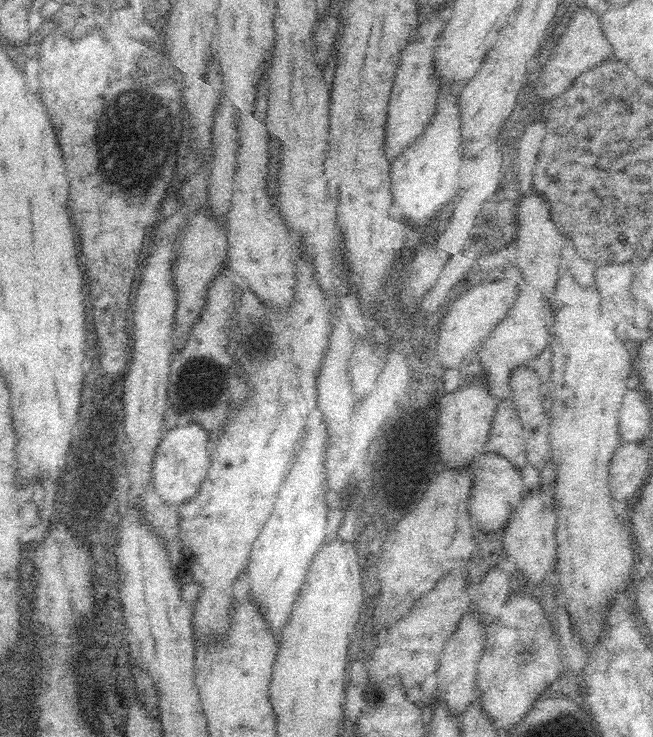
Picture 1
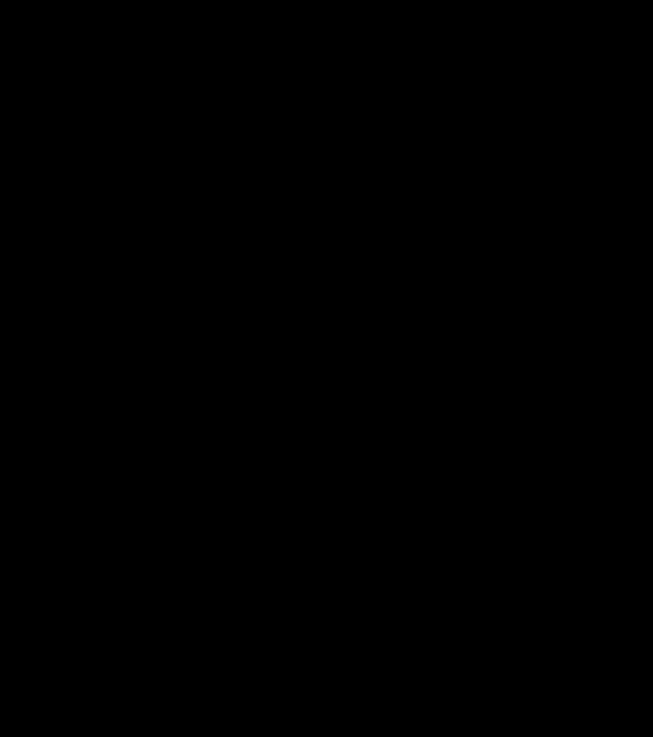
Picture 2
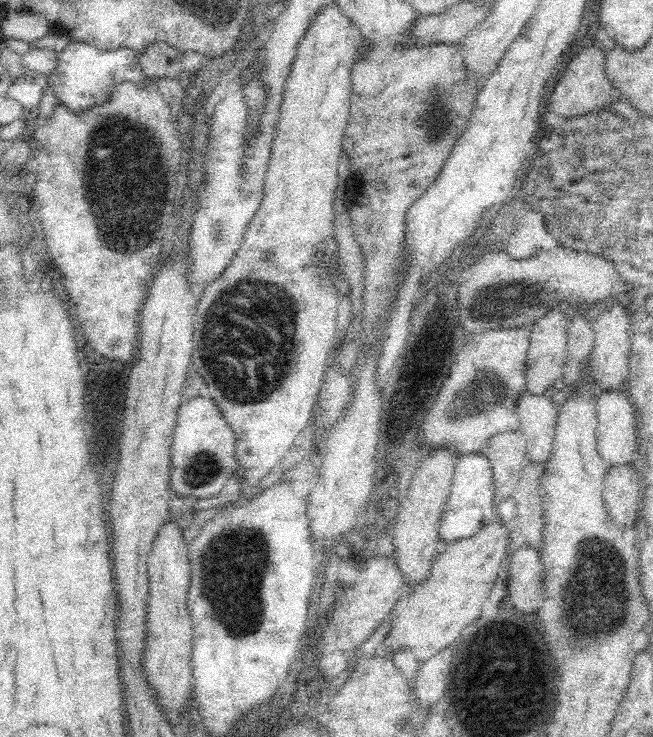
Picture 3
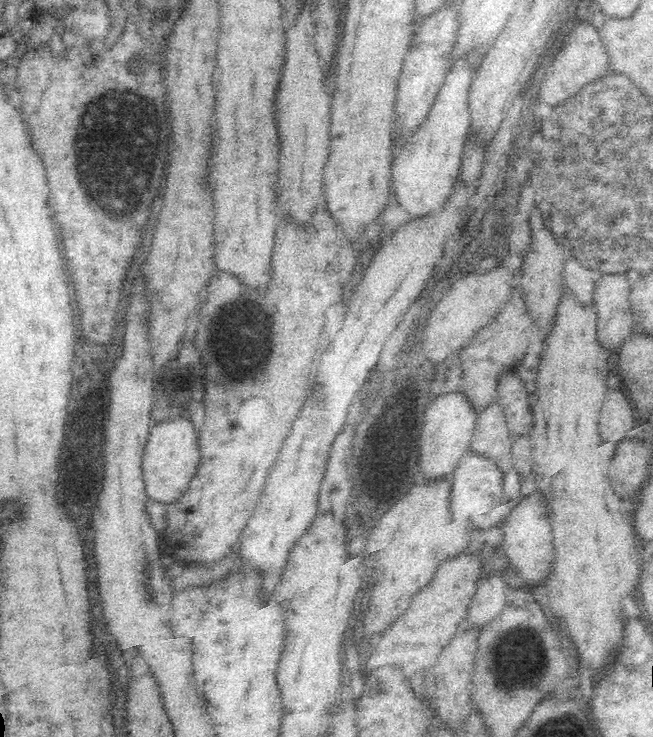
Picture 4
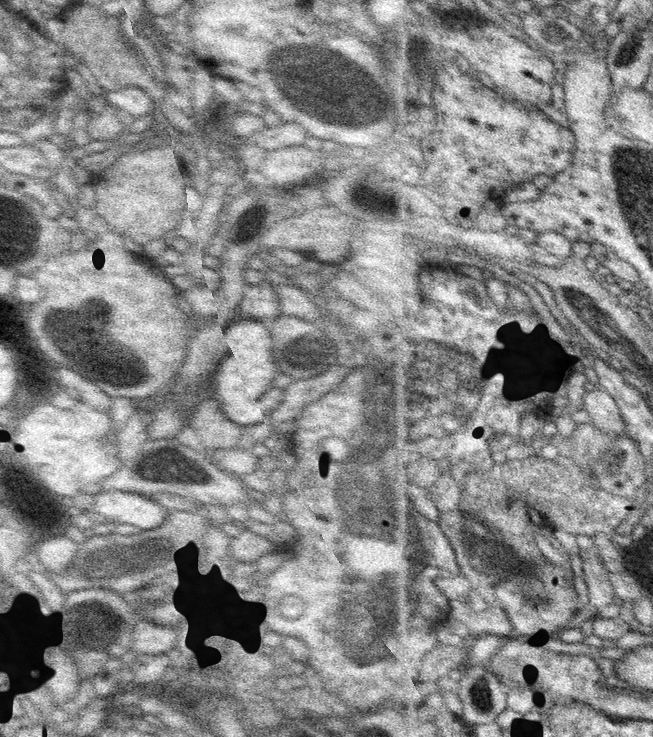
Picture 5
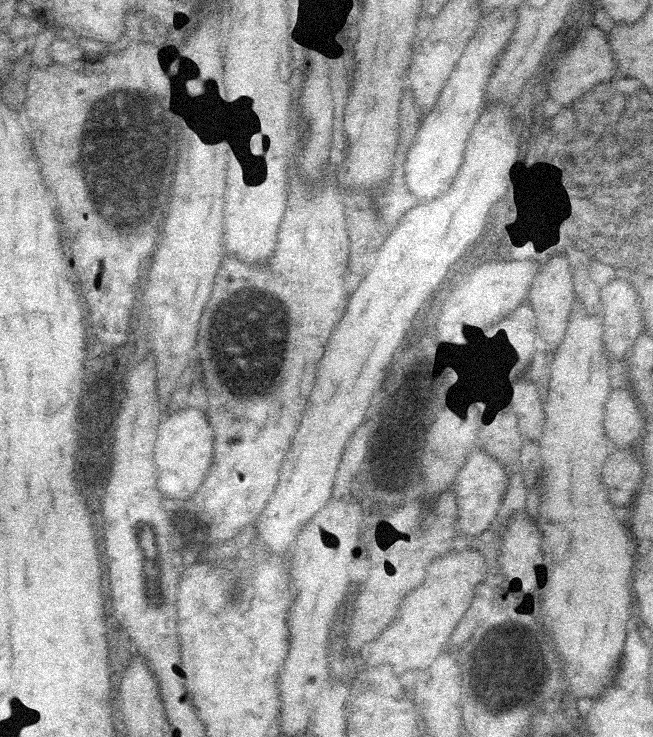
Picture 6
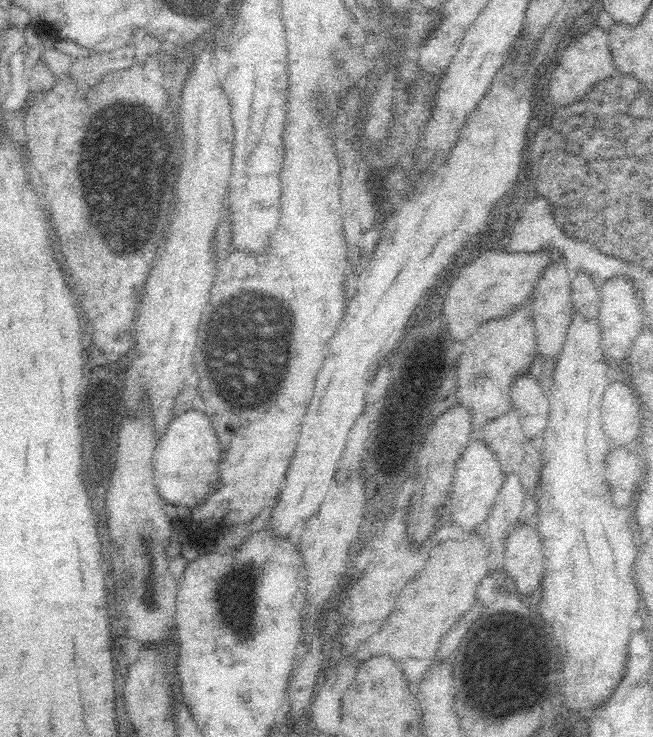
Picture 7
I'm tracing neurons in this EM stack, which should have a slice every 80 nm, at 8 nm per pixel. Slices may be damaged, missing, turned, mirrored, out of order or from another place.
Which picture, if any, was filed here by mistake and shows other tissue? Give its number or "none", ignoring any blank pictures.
5

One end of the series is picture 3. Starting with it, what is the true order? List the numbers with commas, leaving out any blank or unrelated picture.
3, 7, 6, 4, 1

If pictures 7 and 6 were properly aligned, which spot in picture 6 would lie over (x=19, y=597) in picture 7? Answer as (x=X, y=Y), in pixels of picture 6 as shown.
(x=19, y=590)

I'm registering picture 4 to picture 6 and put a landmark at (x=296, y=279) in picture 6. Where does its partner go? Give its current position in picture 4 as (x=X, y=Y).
(x=288, y=282)

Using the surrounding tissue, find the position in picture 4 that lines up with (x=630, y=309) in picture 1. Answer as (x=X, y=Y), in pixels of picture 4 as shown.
(x=630, y=316)

